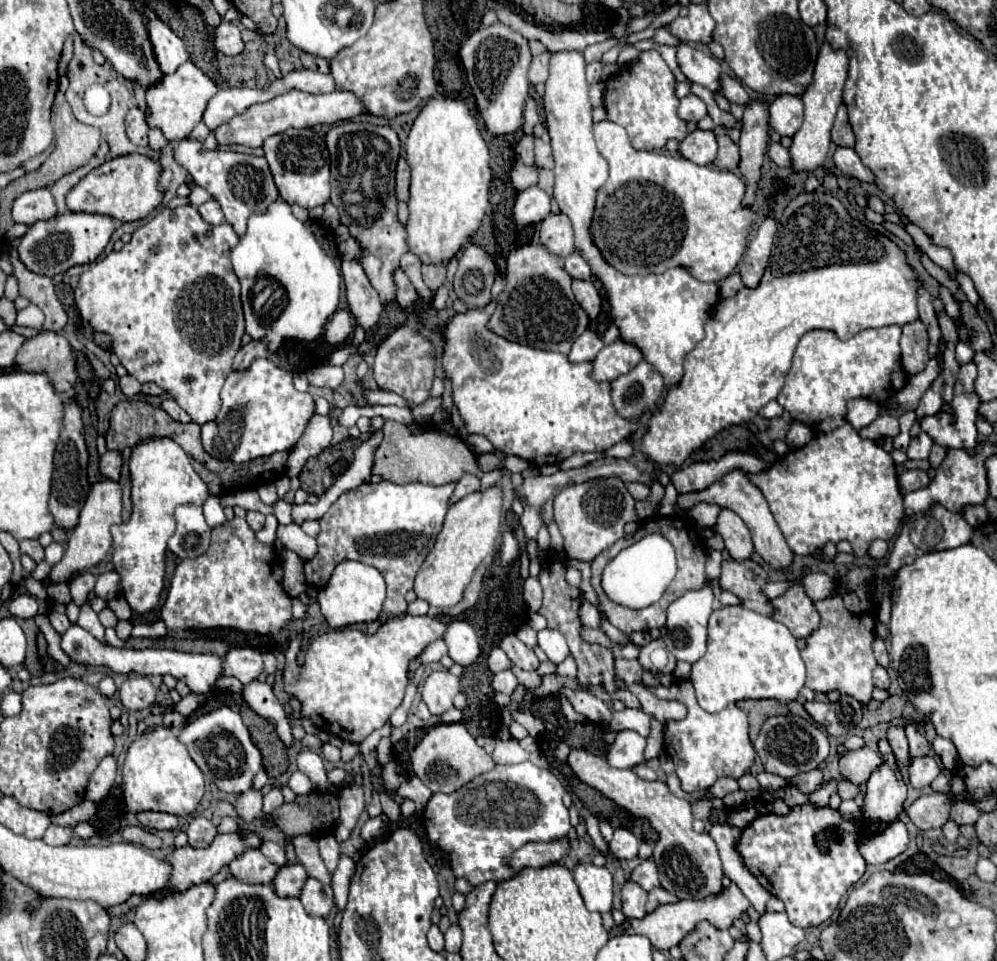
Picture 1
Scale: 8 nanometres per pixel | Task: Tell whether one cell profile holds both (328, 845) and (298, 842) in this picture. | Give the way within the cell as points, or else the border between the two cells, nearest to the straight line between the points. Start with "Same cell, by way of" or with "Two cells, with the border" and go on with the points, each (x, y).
Two cells, with the border (319, 838), (319, 852), (322, 856), (322, 859), (324, 860), (327, 873)

